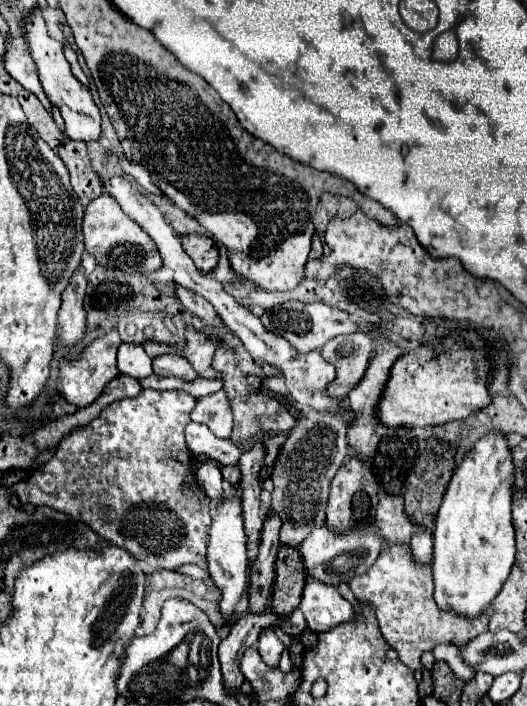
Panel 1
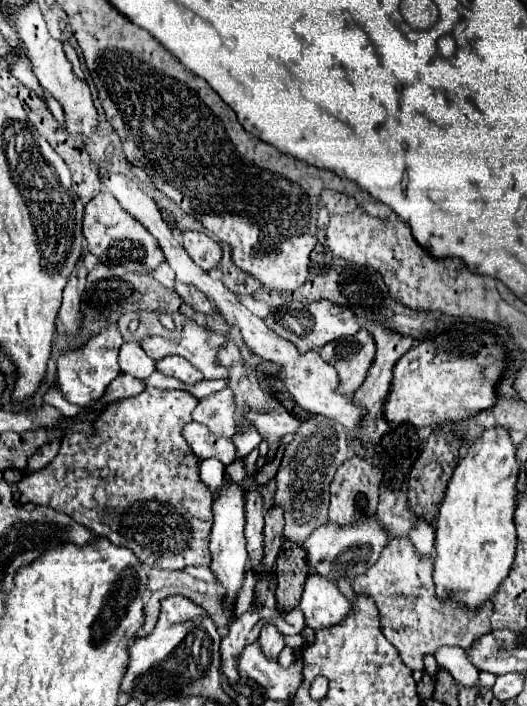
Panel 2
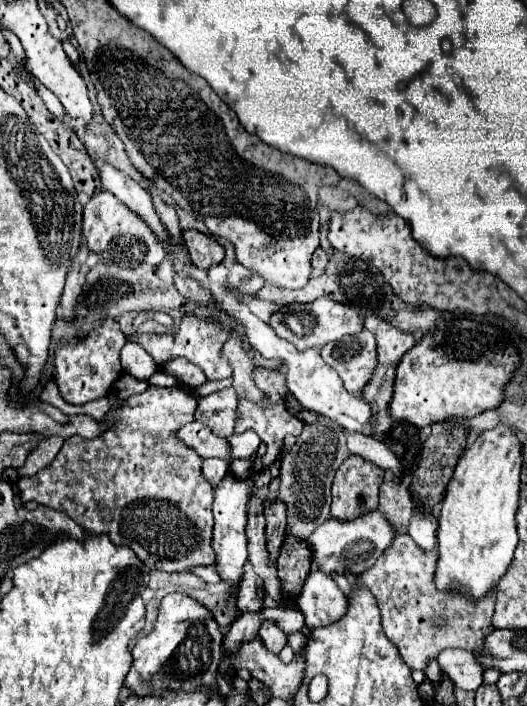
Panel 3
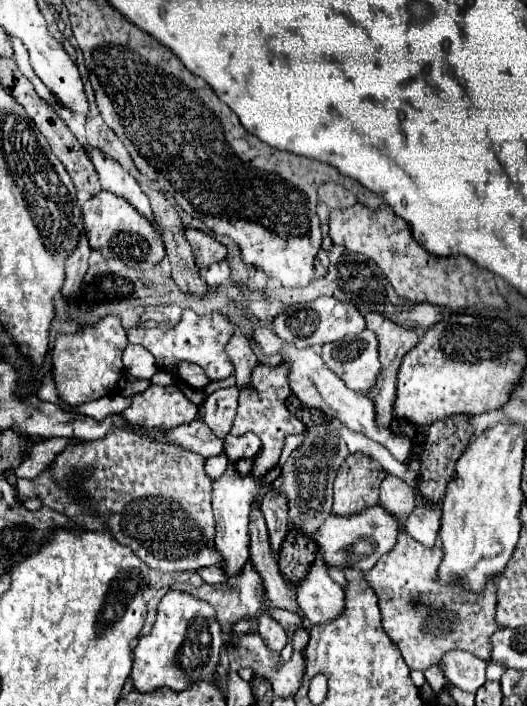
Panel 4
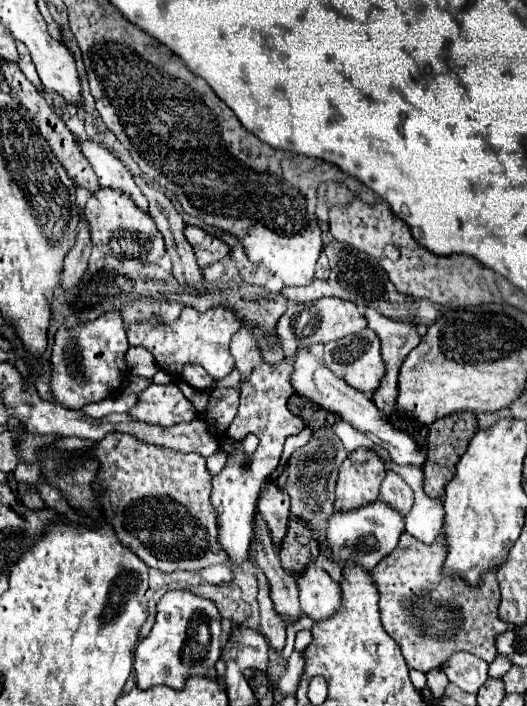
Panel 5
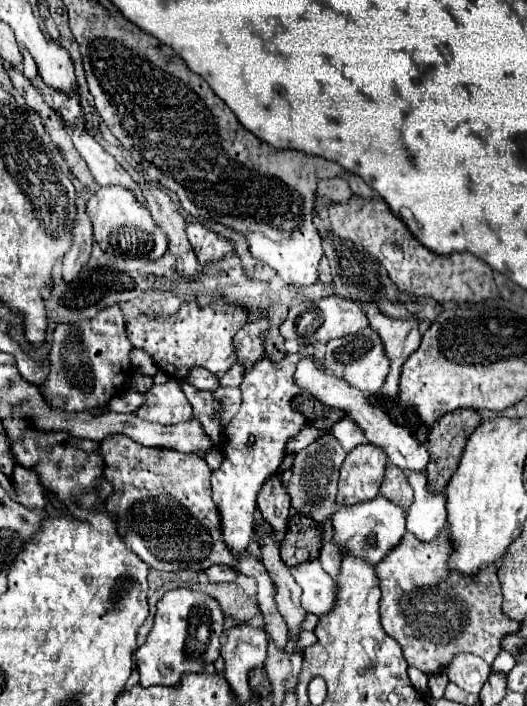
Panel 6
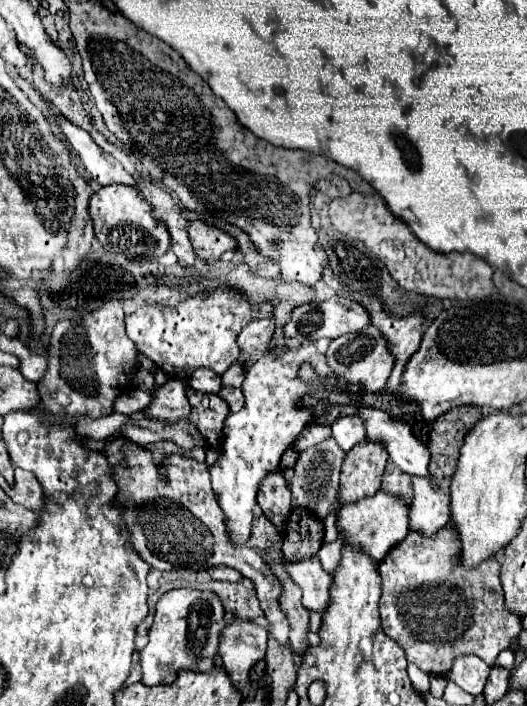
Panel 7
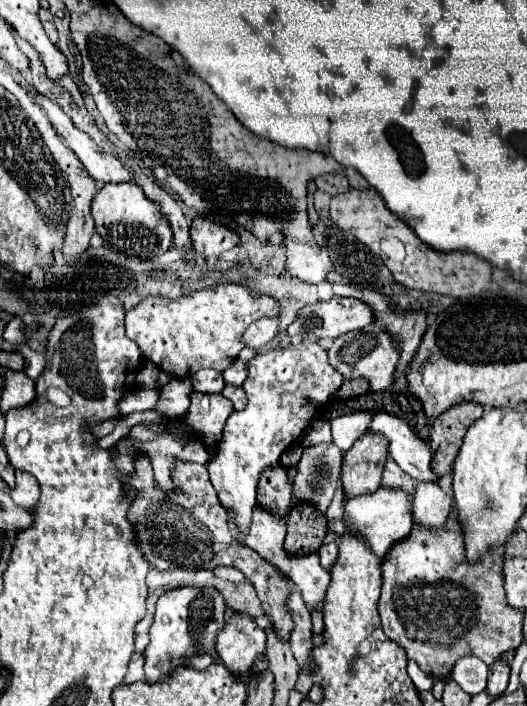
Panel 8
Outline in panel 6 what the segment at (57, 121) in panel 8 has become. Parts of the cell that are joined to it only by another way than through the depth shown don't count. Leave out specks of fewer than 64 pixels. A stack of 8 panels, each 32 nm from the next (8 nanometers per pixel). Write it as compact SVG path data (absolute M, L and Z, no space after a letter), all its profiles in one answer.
M64 122L64 130L70 134L76 150L80 152L80 156L84 158L88 170L92 172L94 180L100 186L124 186L124 188L132 188L132 192L136 192L136 198L144 204L144 196L138 188L138 184L132 180L132 176L114 160L112 154L108 154L88 132L84 130L76 130L72 126L68 126Z

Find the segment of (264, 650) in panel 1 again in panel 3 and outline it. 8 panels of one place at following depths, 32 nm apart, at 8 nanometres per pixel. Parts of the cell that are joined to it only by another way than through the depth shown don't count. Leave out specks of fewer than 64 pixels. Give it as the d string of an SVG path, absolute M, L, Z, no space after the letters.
M262 620L262 626L258 630L258 636L264 640L264 646L270 650L270 652L276 652L280 654L280 650L286 646L288 642L288 636L278 628L276 622L272 620Z

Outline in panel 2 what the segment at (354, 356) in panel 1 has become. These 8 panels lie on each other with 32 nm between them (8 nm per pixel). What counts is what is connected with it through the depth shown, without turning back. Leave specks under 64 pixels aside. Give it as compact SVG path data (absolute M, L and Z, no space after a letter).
M362 328L358 334L328 342L320 354L334 354L334 368L340 376L340 392L354 394L368 376L374 362L376 344L372 334Z

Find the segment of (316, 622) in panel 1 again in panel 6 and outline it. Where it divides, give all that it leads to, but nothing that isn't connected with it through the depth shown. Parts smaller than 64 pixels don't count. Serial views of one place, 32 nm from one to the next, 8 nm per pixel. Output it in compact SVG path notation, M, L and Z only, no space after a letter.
M318 560L312 562L302 562L300 566L292 566L290 568L294 580L298 582L298 586L302 588L302 608L308 614L316 614L316 616L326 616L332 610L332 604L336 602L336 582L322 570Z

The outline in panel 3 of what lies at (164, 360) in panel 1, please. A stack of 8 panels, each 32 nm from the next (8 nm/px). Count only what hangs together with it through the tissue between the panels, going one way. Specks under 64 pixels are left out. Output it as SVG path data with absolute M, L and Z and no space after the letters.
M172 360L172 364L166 364L162 370L168 372L170 376L174 376L176 380L180 380L182 384L190 386L190 388L196 388L196 386L206 382L204 372L188 360Z

